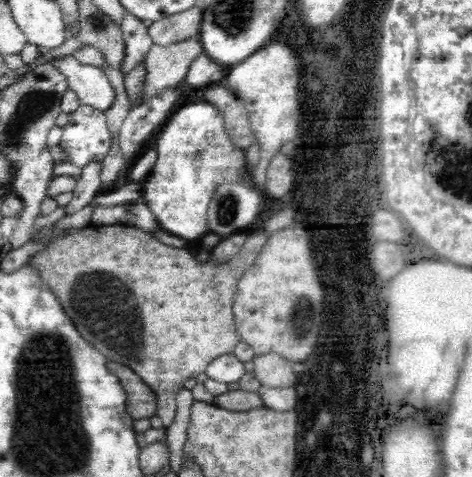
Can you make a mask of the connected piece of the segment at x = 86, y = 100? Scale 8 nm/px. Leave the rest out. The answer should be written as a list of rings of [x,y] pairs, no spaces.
[[[72,55],[51,59],[48,62],[57,67],[66,77],[68,89],[72,89],[81,104],[105,111],[115,99],[115,91],[102,68],[81,65]]]

